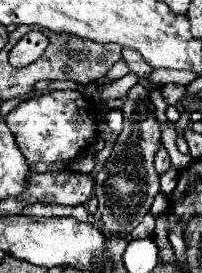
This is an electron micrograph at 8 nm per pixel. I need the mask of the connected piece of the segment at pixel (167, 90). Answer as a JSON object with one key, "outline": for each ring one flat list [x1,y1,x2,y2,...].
{"outline":[[166,84,162,88,162,98,169,105,175,105,185,94,185,87,177,84]]}

